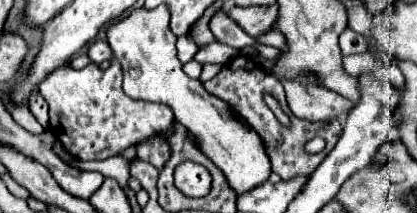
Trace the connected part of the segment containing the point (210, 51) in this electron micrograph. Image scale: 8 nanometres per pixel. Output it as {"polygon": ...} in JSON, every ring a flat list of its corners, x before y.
{"polygon":[[212,42,212,44,206,44,206,46,200,46,194,60,198,60,200,64,206,64,206,62,220,62,220,64,226,64,228,60,236,58,238,56,238,50,232,48,232,46,226,46,222,42]]}

